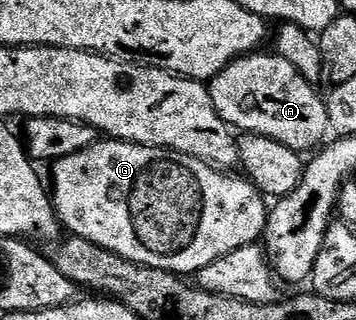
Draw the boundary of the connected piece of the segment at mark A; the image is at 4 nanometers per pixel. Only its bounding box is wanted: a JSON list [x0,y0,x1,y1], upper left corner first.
[207,52,329,152]

